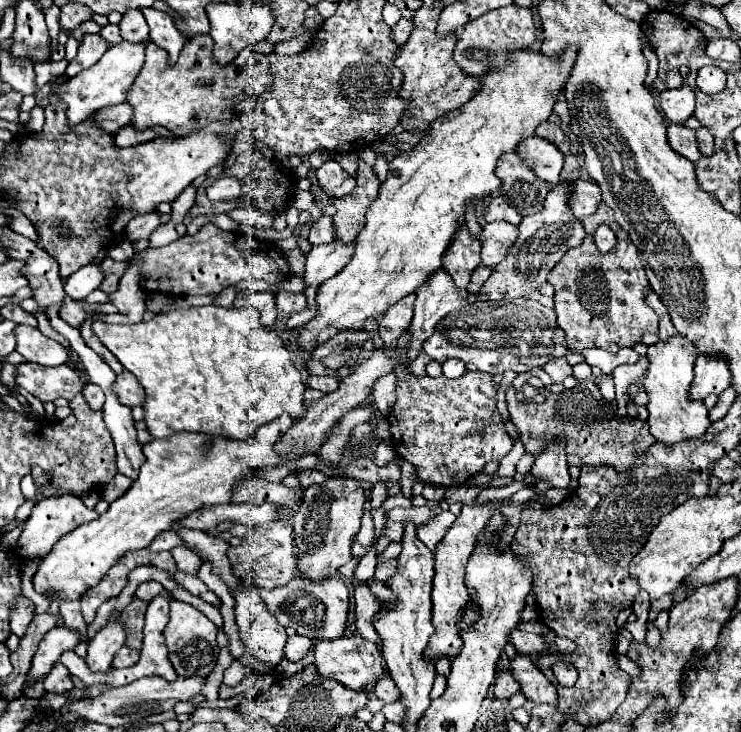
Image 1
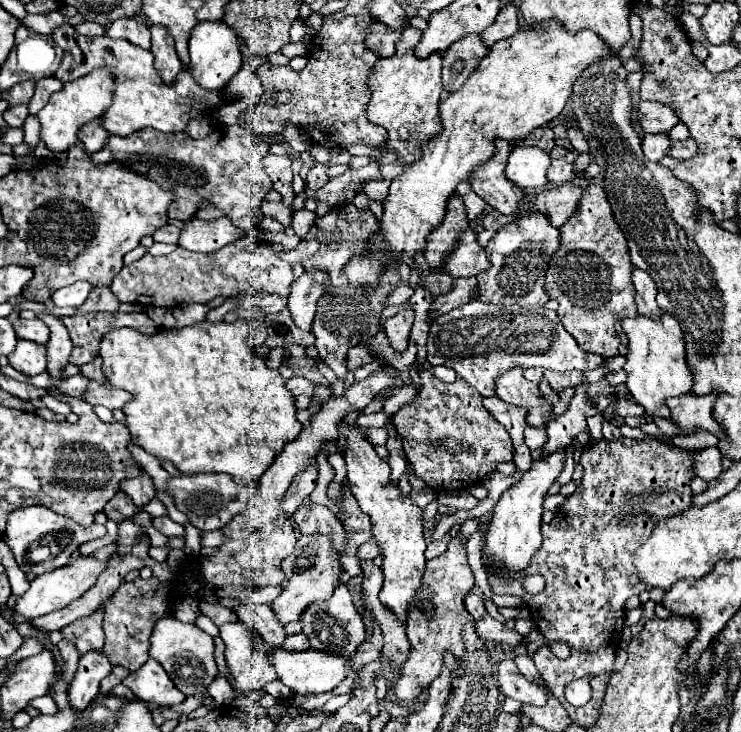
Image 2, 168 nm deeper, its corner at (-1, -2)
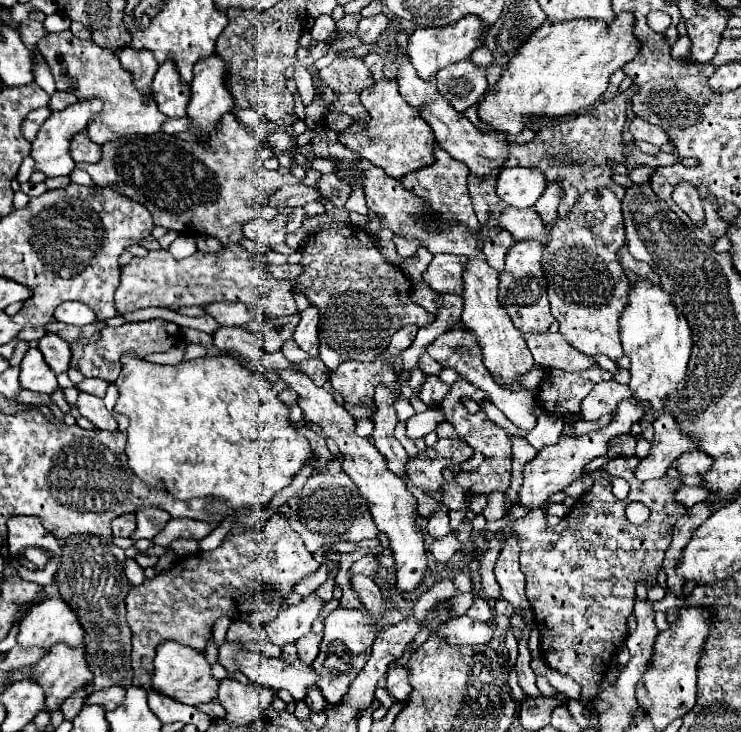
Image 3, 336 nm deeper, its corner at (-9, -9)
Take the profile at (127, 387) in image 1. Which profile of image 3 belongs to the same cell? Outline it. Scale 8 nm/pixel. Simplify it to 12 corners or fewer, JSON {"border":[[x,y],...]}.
{"border":[[78,394],[78,410],[100,430],[116,430],[102,398]]}

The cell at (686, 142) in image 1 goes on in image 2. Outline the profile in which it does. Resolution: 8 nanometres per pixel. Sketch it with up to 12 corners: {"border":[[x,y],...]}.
{"border":[[666,133],[642,137],[648,161],[666,157],[670,139]]}

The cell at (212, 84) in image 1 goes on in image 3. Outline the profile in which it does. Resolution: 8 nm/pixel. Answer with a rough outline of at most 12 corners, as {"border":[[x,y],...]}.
{"border":[[70,30],[38,50],[58,90],[96,96],[92,142],[158,134],[168,120],[116,52]]}

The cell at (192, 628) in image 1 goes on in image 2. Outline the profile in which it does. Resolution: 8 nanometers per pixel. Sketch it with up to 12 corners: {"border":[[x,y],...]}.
{"border":[[176,617],[156,623],[148,655],[184,695],[218,671],[214,639]]}

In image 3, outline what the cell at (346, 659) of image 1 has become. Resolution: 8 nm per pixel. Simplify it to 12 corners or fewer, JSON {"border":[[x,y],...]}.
{"border":[[256,652],[236,662],[252,682],[284,688],[302,700],[320,674],[302,660],[288,664]]}

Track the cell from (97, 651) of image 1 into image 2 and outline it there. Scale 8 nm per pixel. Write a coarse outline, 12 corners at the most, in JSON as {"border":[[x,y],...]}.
{"border":[[104,653],[80,657],[68,689],[76,713],[100,693],[112,665]]}

